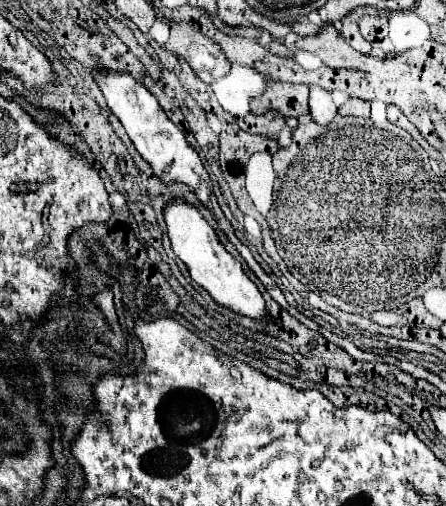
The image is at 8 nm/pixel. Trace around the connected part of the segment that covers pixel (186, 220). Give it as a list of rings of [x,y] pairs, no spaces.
[[[172,200],[164,210],[168,236],[178,258],[188,266],[188,272],[196,284],[200,284],[214,298],[218,306],[224,306],[236,314],[260,320],[264,324],[274,324],[272,316],[266,310],[266,302],[256,288],[256,284],[246,276],[240,262],[226,252],[226,248],[218,242],[212,226],[204,220],[204,216],[184,200]]]

